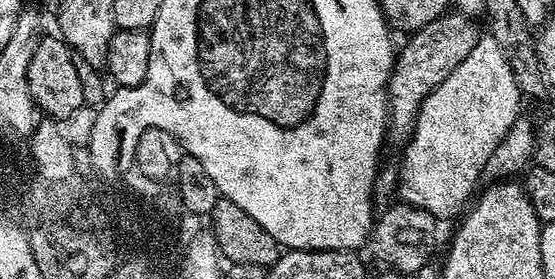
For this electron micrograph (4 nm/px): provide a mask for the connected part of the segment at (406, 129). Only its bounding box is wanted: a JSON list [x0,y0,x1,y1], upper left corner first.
[388,19,480,142]

